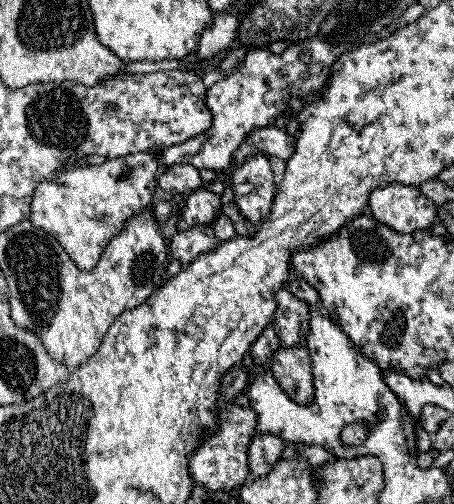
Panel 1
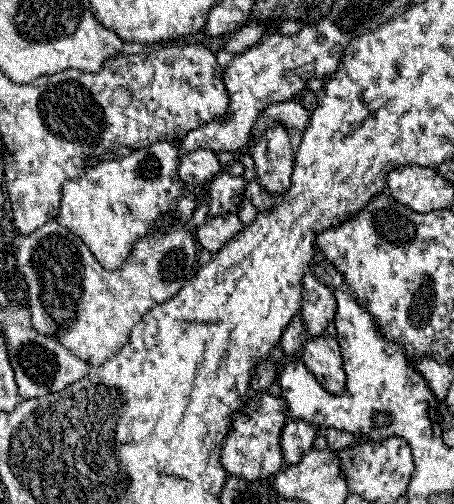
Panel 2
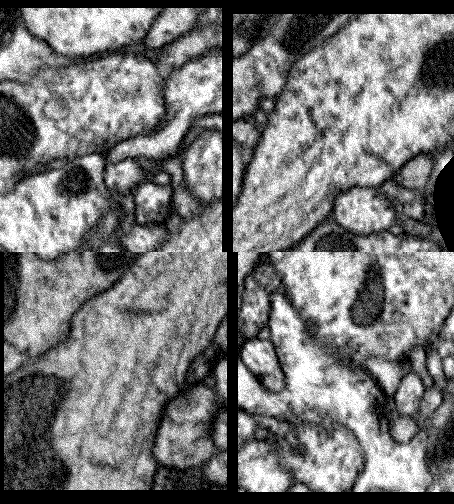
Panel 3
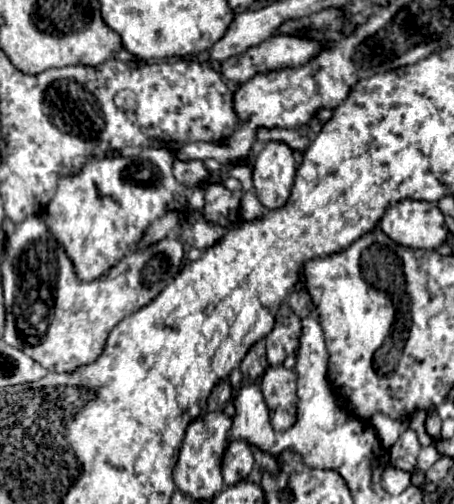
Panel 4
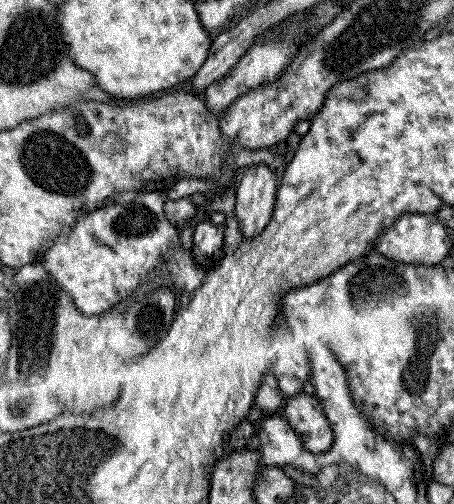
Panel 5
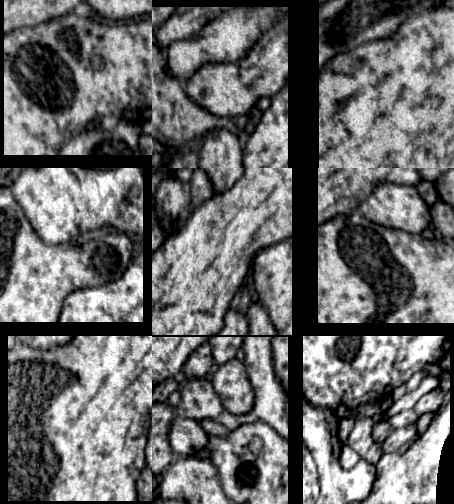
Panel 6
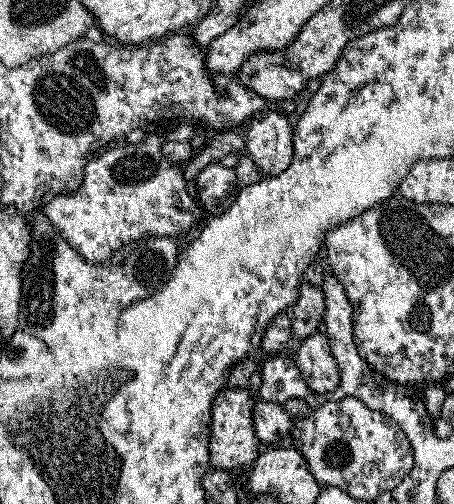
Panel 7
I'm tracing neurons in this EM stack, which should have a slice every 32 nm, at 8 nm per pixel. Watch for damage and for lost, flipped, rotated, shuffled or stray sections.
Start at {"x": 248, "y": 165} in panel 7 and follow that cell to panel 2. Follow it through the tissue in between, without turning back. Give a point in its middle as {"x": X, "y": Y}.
{"x": 264, "y": 202}

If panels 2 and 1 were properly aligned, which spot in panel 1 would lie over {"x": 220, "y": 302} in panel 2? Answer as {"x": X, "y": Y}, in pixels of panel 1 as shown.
{"x": 187, "y": 311}

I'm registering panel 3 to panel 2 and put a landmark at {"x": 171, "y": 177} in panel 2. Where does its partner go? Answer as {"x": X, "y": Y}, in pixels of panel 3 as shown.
{"x": 97, "y": 189}

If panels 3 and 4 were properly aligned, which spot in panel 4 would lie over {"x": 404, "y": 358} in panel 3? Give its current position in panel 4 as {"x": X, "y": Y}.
{"x": 406, "y": 414}

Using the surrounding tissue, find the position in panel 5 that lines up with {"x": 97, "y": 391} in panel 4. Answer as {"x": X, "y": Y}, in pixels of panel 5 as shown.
{"x": 117, "y": 439}

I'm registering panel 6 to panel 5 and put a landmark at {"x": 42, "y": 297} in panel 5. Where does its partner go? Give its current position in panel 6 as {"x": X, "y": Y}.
{"x": 7, "y": 223}

